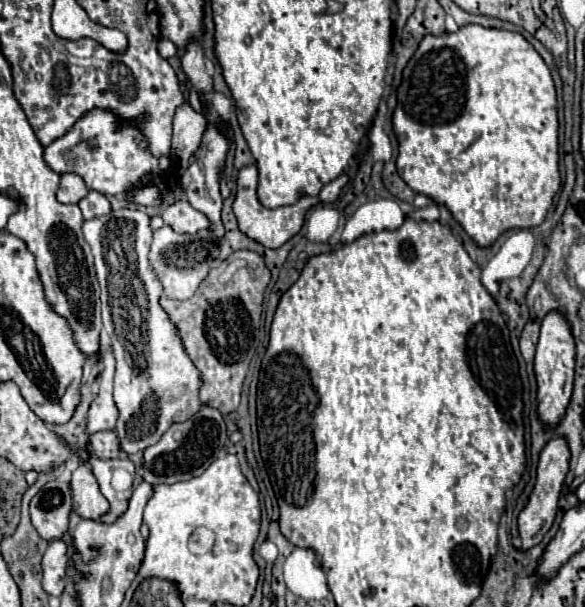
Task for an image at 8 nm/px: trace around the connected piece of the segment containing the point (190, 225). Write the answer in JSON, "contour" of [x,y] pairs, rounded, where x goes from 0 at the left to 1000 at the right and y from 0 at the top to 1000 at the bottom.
{"contour":[[[318,329],[291,336],[277,349],[277,362],[280,369],[294,372],[294,379],[315,382],[315,386],[332,386],[345,376],[359,376],[359,362],[345,349],[332,346]]]}

